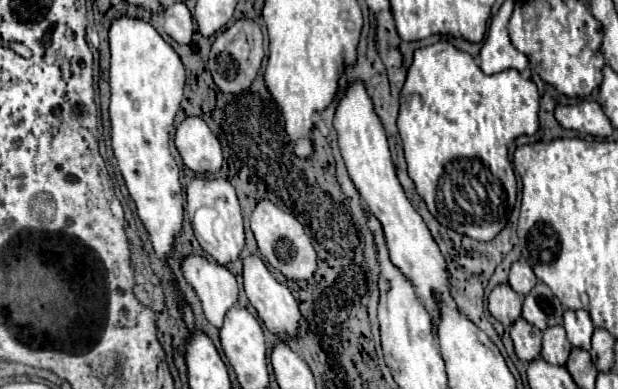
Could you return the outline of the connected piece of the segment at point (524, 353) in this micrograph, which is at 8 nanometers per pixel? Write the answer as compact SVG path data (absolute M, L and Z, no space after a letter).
M516 320L510 328L510 336L514 340L516 356L522 362L534 362L542 352L542 332L528 324L526 320Z

